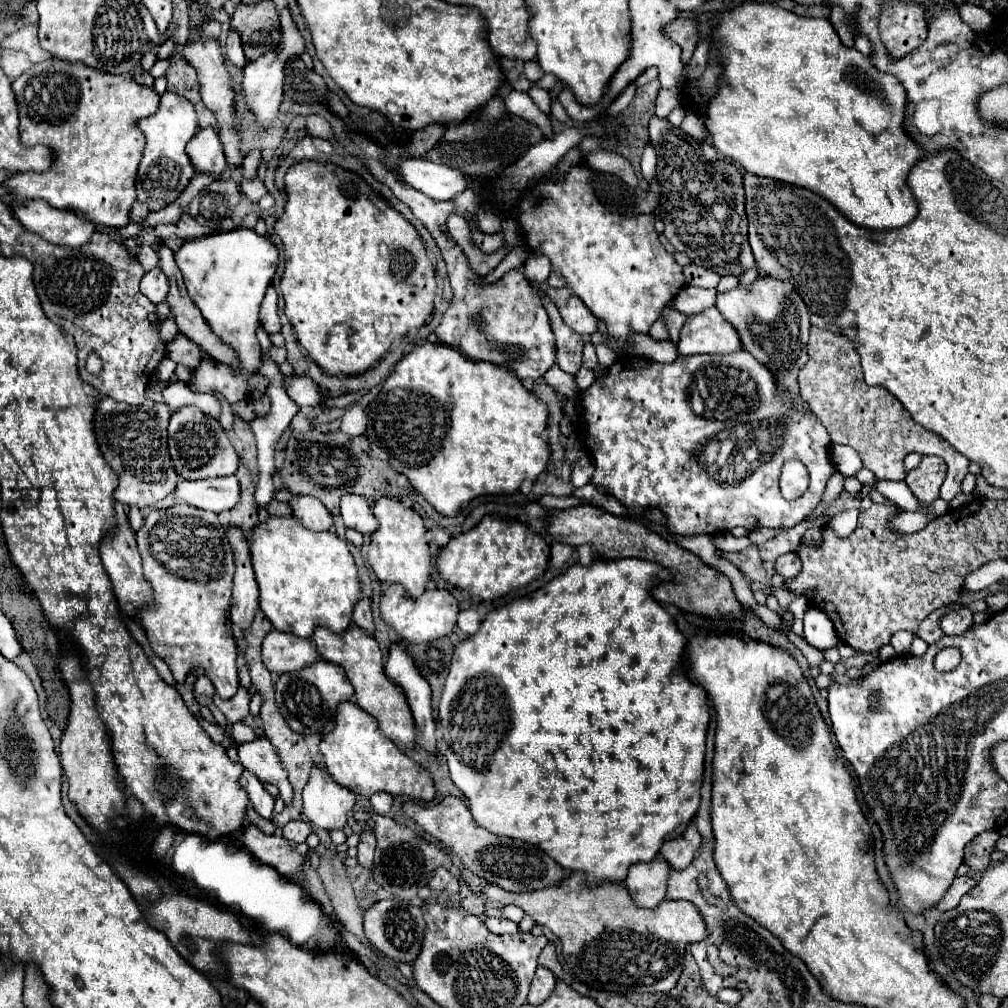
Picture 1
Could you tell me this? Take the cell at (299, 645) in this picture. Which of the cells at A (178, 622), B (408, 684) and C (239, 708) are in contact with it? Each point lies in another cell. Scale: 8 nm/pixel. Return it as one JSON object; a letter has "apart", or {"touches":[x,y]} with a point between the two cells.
{"A":"apart","B":"apart","C":"apart"}

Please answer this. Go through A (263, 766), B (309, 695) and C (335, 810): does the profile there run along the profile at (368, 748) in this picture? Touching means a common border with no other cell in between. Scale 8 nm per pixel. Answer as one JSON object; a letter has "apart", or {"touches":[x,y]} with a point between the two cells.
{"A":"apart","B":{"touches":[335,717]},"C":{"touches":[334,780]}}

